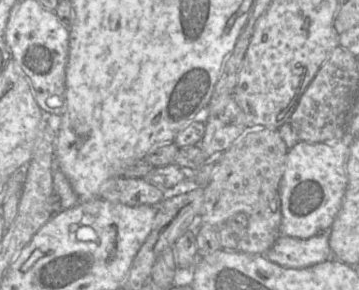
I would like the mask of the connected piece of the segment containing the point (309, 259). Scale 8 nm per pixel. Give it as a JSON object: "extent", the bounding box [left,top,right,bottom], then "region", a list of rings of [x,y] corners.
{"extent":[265,231,332,268],"region":[[[328,231],[301,239],[280,235],[265,256],[286,268],[306,268],[332,258]]]}

